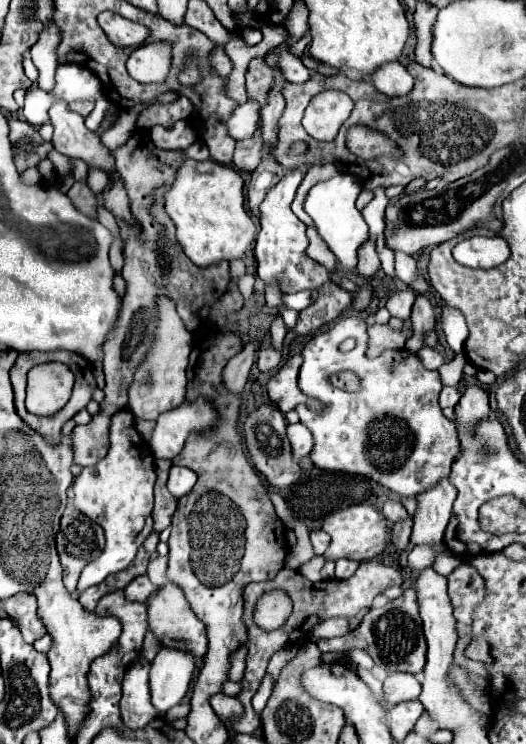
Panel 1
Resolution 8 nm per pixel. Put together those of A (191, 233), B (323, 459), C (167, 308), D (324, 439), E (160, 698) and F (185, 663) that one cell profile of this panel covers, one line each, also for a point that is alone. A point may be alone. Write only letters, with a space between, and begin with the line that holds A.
A
B D
C
E F

